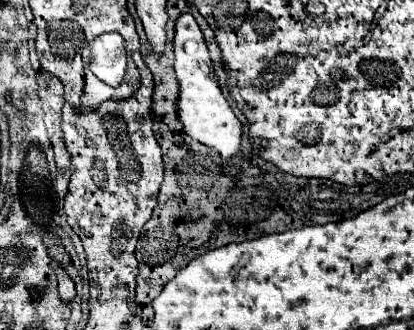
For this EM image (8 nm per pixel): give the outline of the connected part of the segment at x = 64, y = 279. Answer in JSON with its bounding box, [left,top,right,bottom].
[57,269,77,303]

